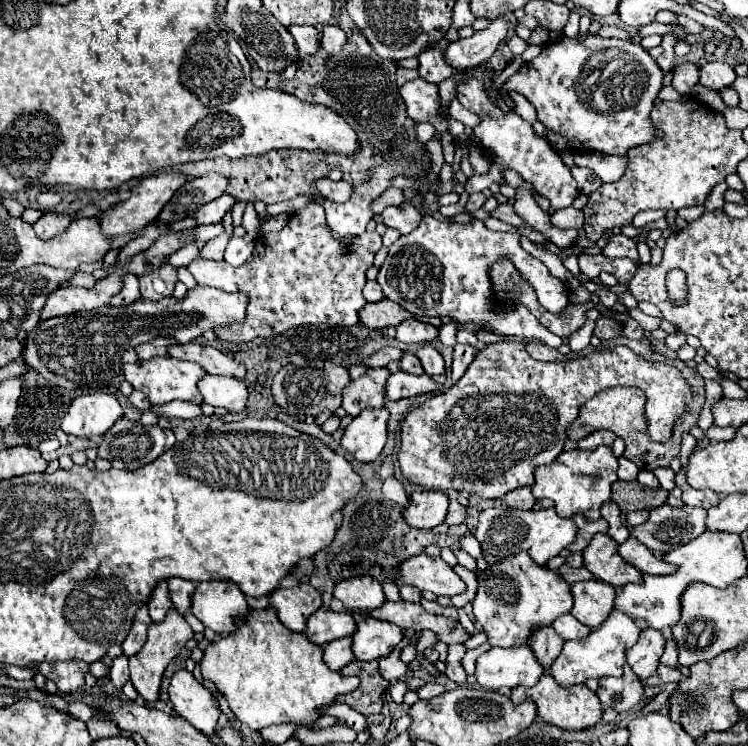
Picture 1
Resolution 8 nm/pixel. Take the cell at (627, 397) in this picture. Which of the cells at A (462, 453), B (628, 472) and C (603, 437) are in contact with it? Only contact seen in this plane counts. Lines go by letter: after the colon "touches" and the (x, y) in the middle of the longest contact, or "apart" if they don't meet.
A: touches (643, 411)
B: touches (632, 461)
C: touches (597, 429)

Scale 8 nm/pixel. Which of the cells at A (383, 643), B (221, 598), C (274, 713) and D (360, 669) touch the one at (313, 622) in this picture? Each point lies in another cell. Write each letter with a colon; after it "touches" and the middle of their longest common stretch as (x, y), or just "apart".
A: touches (356, 625)
B: apart
C: touches (312, 641)
D: apart

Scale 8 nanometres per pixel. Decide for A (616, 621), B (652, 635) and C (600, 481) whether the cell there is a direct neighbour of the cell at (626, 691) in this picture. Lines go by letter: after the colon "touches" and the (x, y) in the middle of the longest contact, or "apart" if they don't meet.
A: touches (613, 675)
B: touches (633, 671)
C: apart

